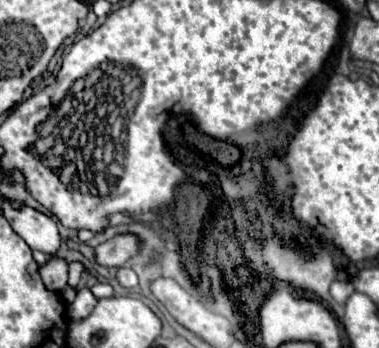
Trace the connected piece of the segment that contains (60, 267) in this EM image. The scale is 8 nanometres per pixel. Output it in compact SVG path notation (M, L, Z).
M49 256L39 272L41 272L41 278L49 290L61 292L67 286L69 262L65 258L59 258L59 256Z

